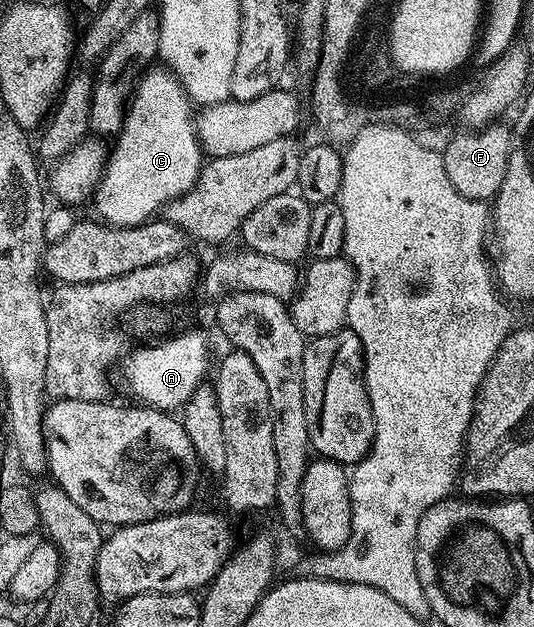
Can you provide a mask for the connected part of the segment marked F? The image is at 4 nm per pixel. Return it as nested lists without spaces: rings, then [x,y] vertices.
[[[493,122],[475,130],[463,130],[464,132],[458,133],[445,148],[442,148],[444,165],[446,166],[446,178],[450,178],[454,190],[458,190],[458,194],[462,194],[471,200],[488,202],[499,192],[502,186],[502,178],[506,178],[508,159],[512,149],[512,133],[507,127],[503,128],[502,125],[503,123]]]

